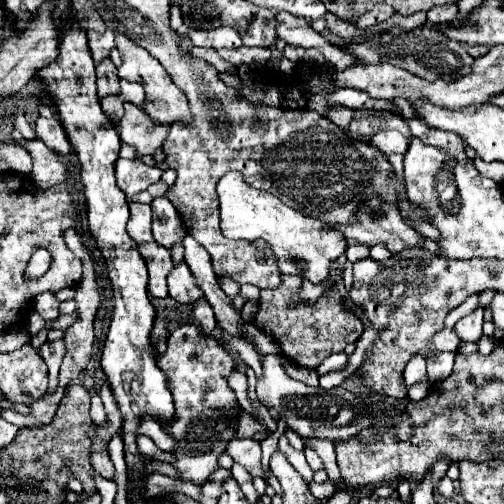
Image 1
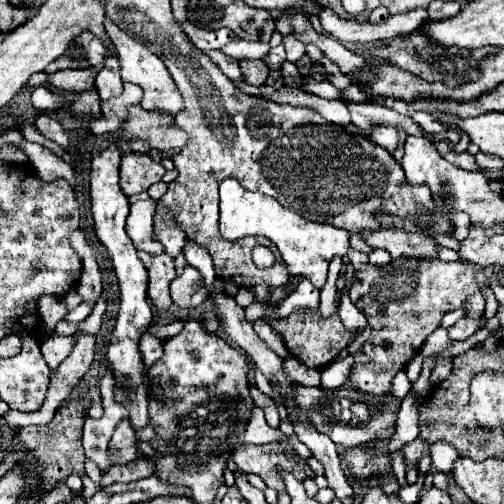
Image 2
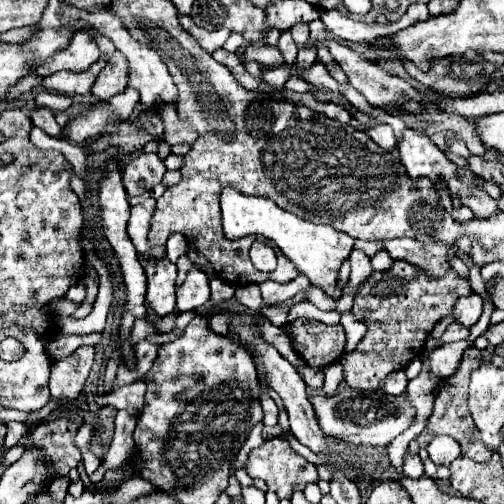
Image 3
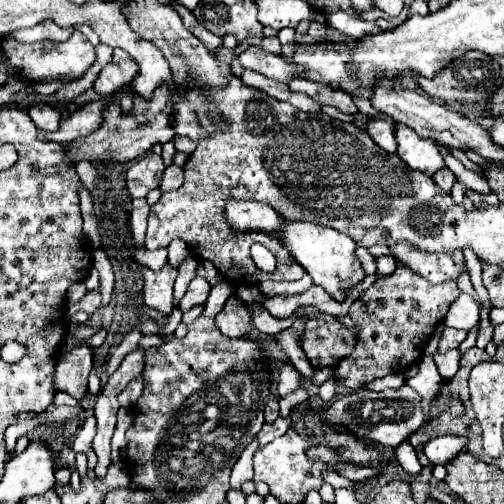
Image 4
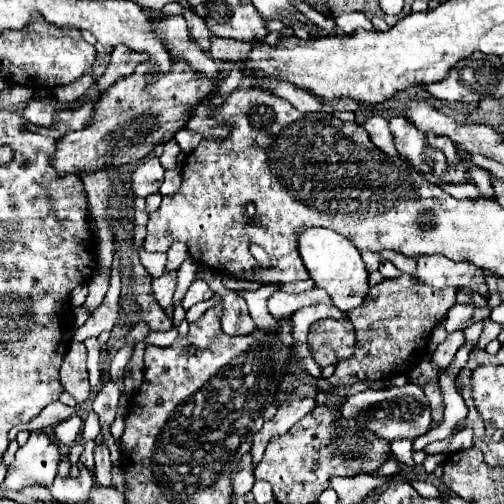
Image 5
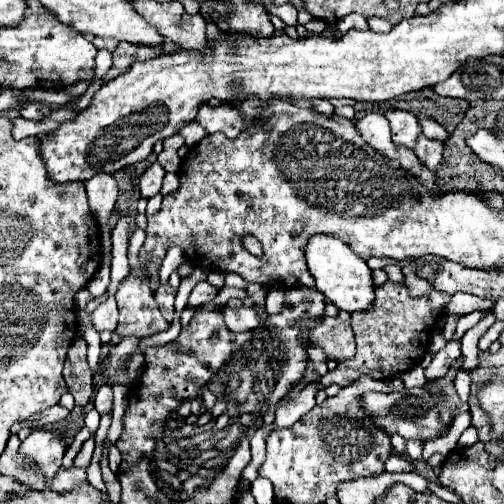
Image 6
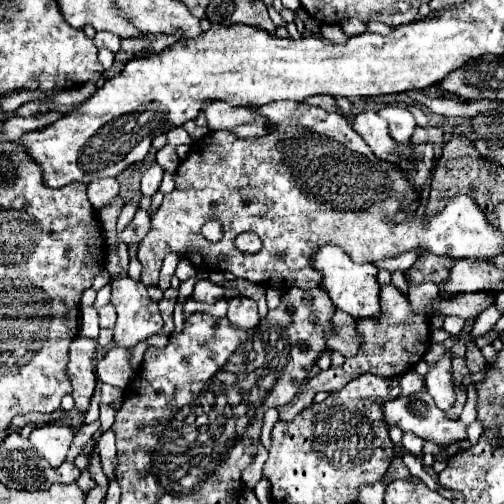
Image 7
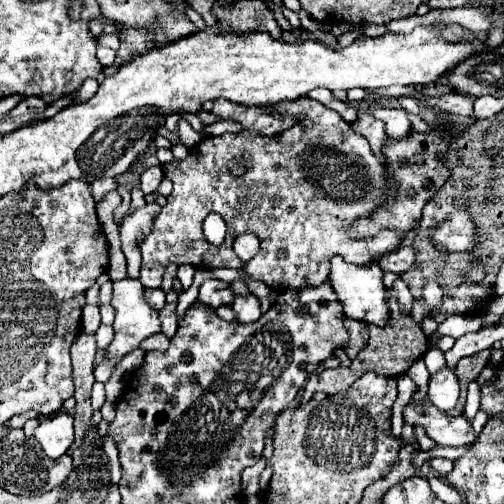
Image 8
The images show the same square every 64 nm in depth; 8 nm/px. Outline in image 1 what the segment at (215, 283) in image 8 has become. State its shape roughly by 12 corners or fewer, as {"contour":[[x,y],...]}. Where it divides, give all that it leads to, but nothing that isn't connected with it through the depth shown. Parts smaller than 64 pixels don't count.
{"contour":[[184,260],[168,274],[170,296],[182,304],[202,298]]}

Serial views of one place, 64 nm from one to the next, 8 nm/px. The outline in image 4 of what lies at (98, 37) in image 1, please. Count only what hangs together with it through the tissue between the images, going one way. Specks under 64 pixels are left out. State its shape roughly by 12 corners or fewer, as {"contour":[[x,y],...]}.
{"contour":[[82,32],[2,48],[28,82],[76,80],[96,60]]}

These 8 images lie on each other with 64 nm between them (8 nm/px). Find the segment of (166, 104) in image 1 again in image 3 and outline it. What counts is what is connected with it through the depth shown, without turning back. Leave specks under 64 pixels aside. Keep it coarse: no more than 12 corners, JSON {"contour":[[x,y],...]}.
{"contour":[[62,8],[62,20],[82,18],[108,36],[128,60],[128,86],[144,106],[178,102],[156,50],[134,40],[120,18]]}

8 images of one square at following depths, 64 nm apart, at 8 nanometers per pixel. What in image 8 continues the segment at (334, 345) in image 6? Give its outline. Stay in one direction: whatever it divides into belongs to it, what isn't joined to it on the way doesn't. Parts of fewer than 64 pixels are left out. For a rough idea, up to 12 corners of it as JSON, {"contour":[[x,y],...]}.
{"contour":[[344,318],[350,334],[344,352],[352,360],[368,344],[364,322]]}

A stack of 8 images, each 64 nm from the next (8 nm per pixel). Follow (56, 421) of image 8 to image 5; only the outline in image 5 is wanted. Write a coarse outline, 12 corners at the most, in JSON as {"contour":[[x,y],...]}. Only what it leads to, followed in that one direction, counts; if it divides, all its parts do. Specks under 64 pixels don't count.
{"contour":[[30,434],[2,490],[52,486],[60,462],[46,434]]}

